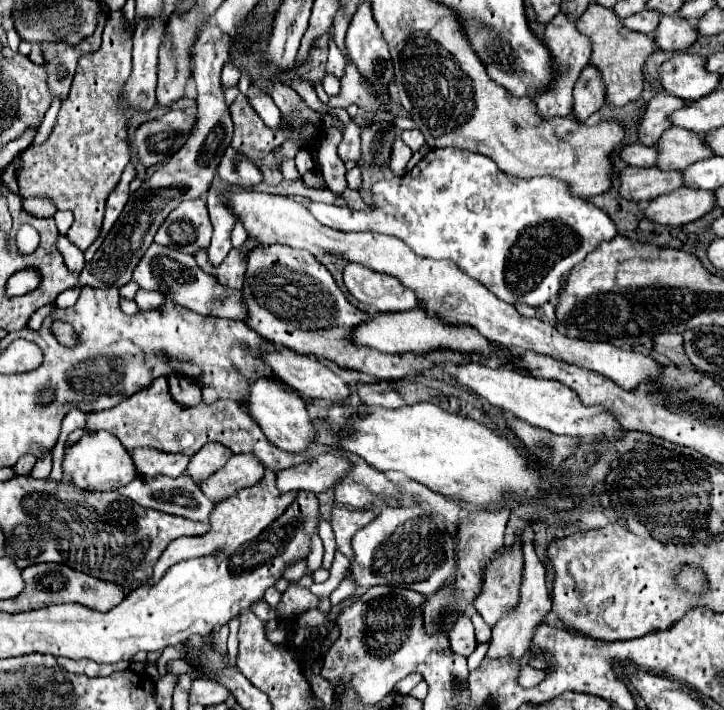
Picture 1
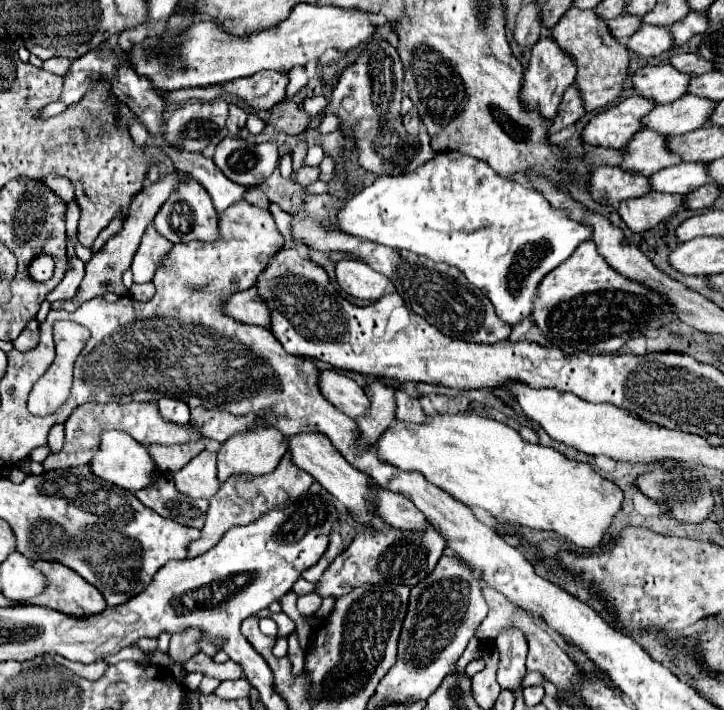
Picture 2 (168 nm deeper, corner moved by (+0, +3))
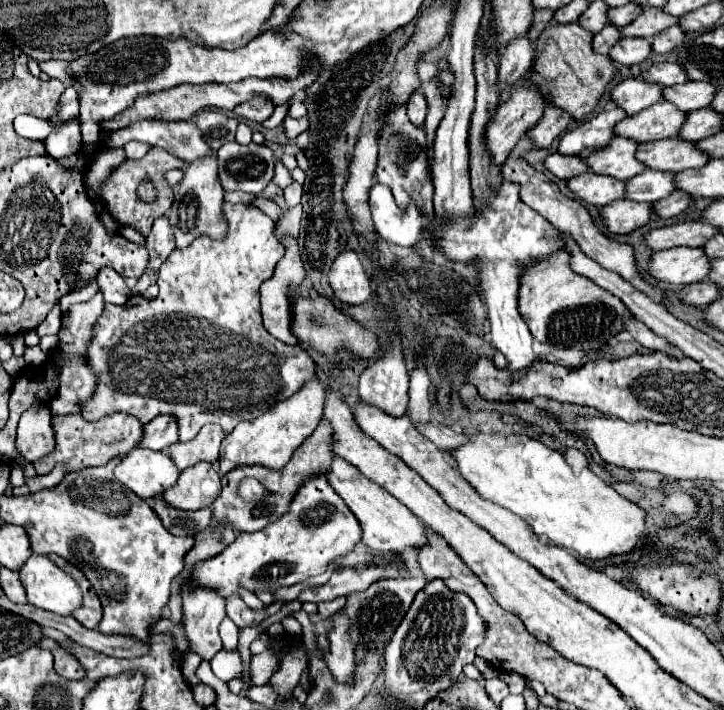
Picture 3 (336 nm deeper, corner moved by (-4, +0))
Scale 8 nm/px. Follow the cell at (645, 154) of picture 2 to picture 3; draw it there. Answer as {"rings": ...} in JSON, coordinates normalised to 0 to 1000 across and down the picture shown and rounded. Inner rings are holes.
{"rings":[[[848,193],[840,201],[840,210],[829,210],[829,215],[818,215],[818,221],[809,221],[807,230],[818,238],[818,244],[826,246],[843,246],[856,255],[867,255],[870,249],[887,244],[892,235],[876,221],[881,201]]]}

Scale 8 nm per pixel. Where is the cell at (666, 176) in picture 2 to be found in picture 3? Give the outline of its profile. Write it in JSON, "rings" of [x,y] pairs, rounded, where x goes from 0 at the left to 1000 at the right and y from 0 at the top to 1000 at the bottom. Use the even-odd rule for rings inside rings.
{"rings":[[[892,238],[892,244],[884,244],[865,255],[862,280],[901,286],[901,283],[909,283],[925,275],[928,269],[934,269],[928,244],[912,244],[903,238]]]}

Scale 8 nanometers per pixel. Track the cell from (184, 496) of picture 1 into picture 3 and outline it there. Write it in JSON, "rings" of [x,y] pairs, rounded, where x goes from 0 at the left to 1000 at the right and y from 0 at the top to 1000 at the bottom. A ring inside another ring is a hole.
{"rings":[[[213,700],[213,720],[218,723],[224,739],[246,756],[268,756],[271,751],[282,748],[290,737],[293,720],[276,717],[276,720],[249,720],[249,717],[235,717],[224,700]]]}

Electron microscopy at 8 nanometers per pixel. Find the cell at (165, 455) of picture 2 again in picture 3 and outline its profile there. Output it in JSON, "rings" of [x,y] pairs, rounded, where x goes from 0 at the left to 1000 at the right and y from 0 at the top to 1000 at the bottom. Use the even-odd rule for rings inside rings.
{"rings":[[[282,599],[276,610],[260,624],[240,624],[235,630],[235,644],[249,663],[271,655],[271,652],[298,652],[304,644],[304,624],[312,610],[304,599]]]}

